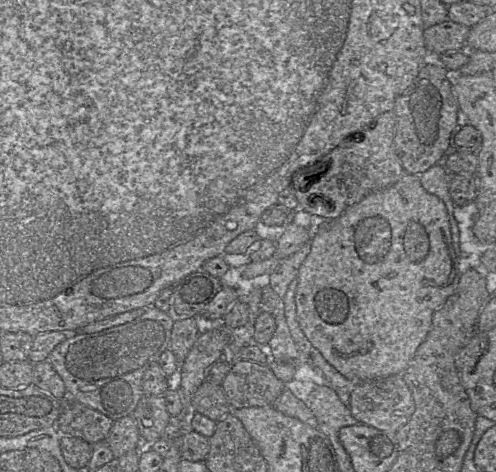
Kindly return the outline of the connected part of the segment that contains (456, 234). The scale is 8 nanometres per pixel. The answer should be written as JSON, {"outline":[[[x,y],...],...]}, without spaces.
{"outline":[[[438,163],[417,176],[419,177],[423,188],[430,194],[437,196],[444,202],[446,206],[446,210],[449,216],[452,243],[459,262],[460,231],[453,212],[454,203],[449,192],[449,180],[451,175],[443,163]]]}

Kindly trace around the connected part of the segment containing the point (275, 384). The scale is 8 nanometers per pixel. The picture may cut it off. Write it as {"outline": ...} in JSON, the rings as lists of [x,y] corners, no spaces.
{"outline":[[[237,360],[221,387],[232,410],[274,406],[285,389],[268,365]]]}

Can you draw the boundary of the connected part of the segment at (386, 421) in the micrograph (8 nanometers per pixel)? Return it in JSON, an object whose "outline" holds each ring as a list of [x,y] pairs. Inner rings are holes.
{"outline":[[[401,375],[358,382],[350,396],[349,410],[358,423],[384,432],[396,433],[412,417],[415,404],[411,391]]]}

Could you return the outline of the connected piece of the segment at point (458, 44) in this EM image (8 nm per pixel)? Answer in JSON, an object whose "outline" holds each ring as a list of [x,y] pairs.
{"outline":[[[447,20],[425,28],[423,32],[426,49],[432,57],[440,57],[450,50],[467,50],[470,28]]]}

